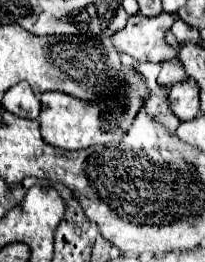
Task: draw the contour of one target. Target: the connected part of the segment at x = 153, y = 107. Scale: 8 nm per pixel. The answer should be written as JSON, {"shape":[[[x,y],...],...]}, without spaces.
{"shape":[[[163,87],[161,93],[151,93],[145,101],[145,107],[147,111],[155,117],[155,121],[163,123],[169,131],[175,131],[179,127],[179,117],[173,113],[171,105],[169,105],[169,95],[167,95],[167,89]]]}

